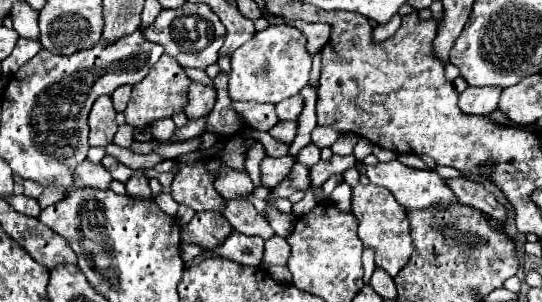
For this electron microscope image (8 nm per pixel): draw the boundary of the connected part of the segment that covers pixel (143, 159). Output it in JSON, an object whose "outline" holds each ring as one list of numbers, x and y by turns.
{"outline":[[110,144,106,148,106,152,110,156,114,156,116,160,120,160,122,164,130,166,130,168,152,168,152,164,156,164,160,160,158,154,148,154,148,156,142,156,142,154,134,154,130,152,130,148,120,148,116,144]]}

